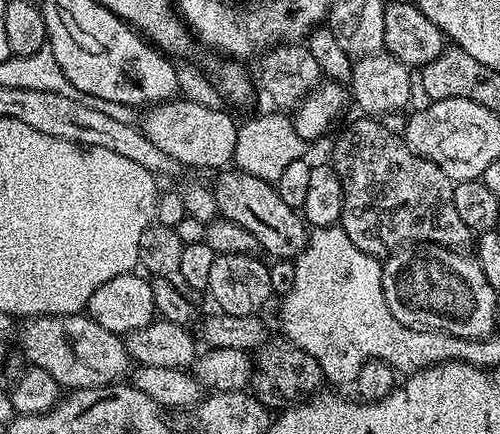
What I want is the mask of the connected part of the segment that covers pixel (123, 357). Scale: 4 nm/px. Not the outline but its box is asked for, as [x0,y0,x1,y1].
[21,313,129,389]

